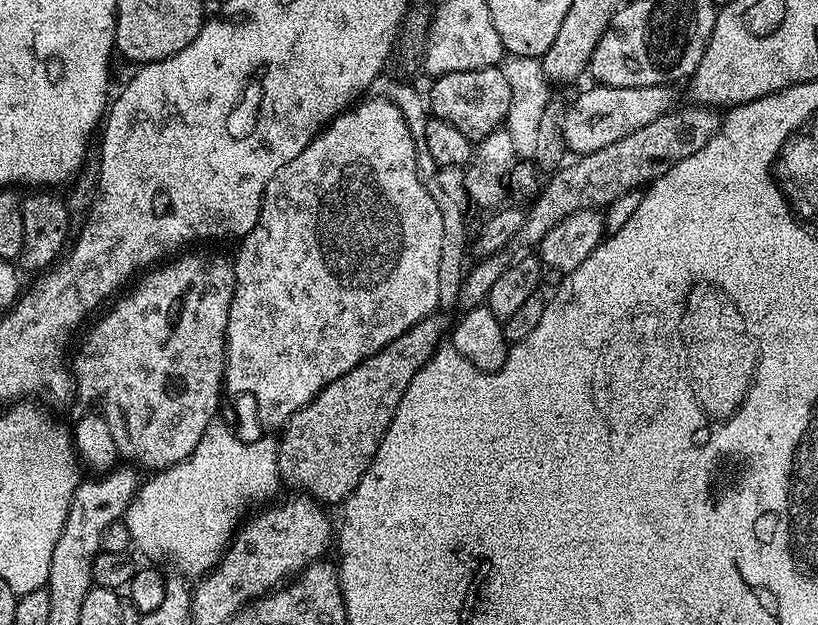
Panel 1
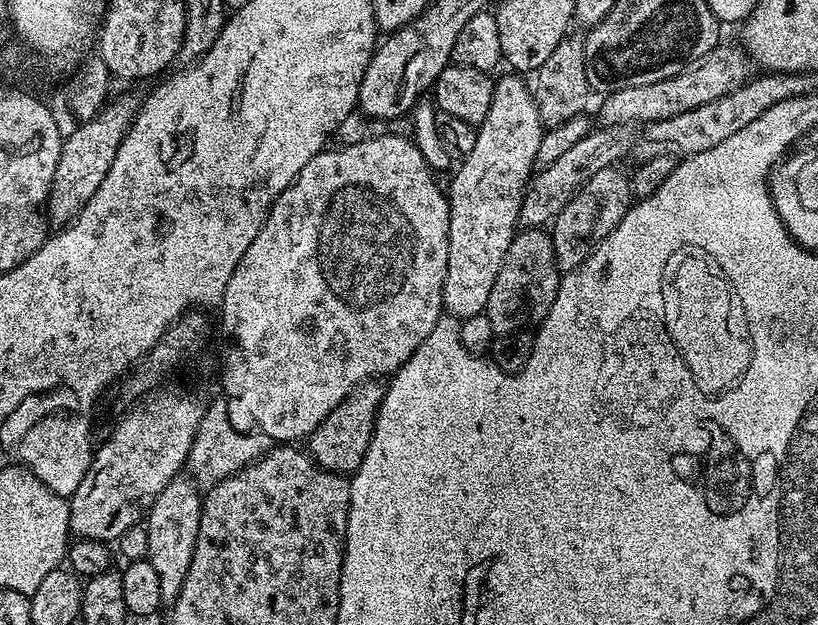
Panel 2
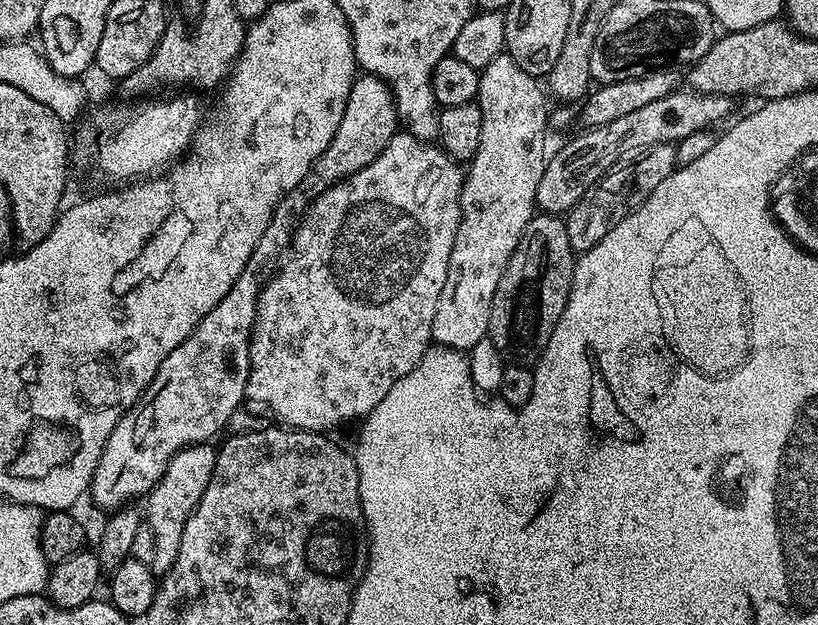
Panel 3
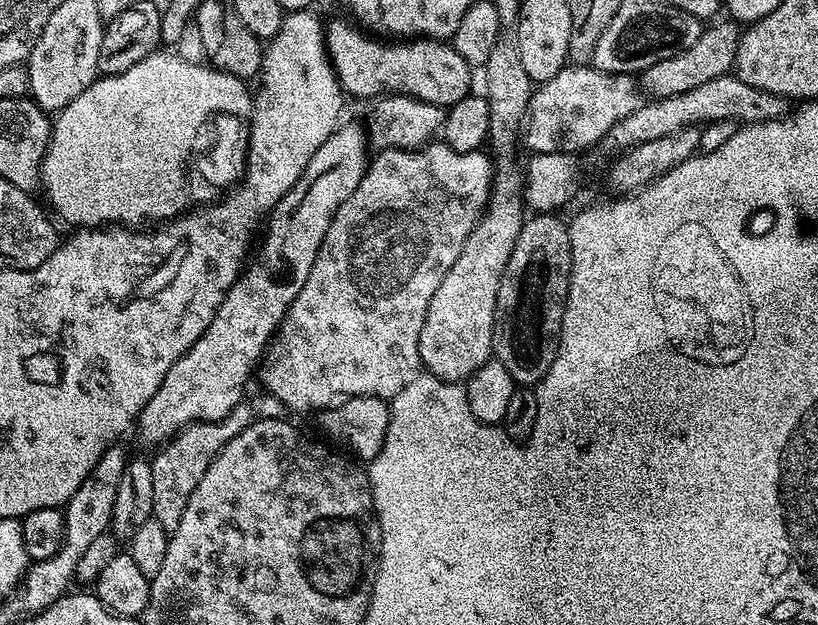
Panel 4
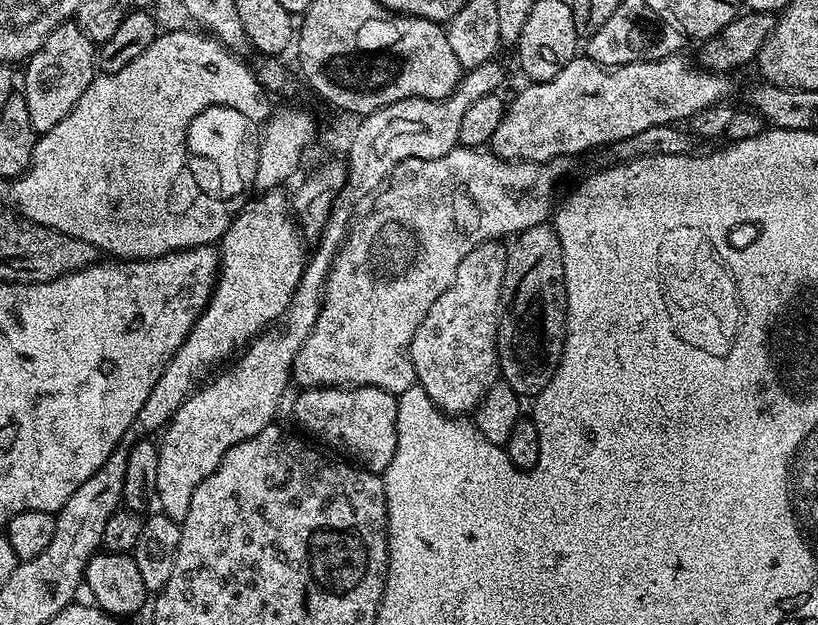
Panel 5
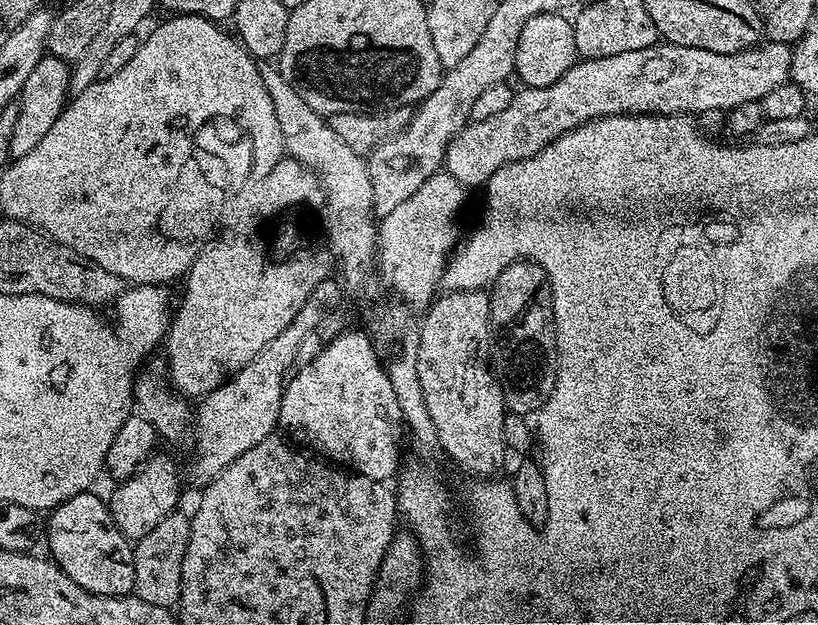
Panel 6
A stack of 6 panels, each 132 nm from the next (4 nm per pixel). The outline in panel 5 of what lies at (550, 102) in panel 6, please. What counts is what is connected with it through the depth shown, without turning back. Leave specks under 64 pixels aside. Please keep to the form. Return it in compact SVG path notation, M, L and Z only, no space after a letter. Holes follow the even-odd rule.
M684 54L667 56L661 60L647 60L641 64L627 64L617 68L603 68L598 62L587 58L571 60L554 78L529 83L505 107L502 122L494 130L490 148L502 160L542 164L560 160L564 156L576 156L591 148L611 146L620 139L641 134L652 126L675 125L691 121L692 117L706 108L715 108L732 84L723 72L709 72L699 63L690 61Z

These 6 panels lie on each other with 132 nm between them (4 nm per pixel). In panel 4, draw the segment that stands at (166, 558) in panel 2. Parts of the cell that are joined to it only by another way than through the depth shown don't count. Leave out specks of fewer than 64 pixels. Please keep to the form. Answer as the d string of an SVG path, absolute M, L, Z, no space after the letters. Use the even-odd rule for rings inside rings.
M223 427L195 430L183 436L168 451L168 455L155 465L150 479L150 510L152 524L162 530L169 542L178 538L178 530L182 530L182 514L186 514L186 506L190 506L190 498L198 494L210 466L216 461L216 455L222 450L226 432Z

